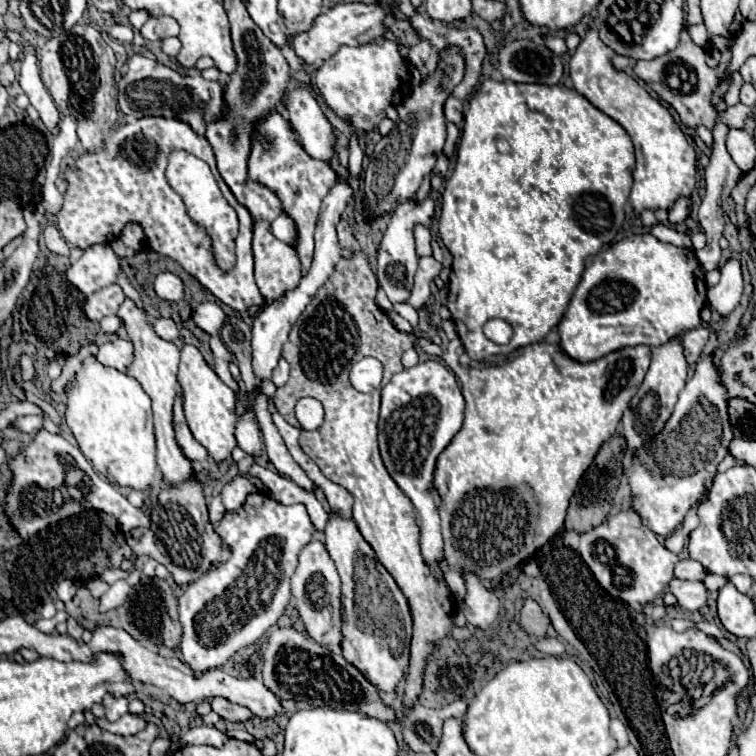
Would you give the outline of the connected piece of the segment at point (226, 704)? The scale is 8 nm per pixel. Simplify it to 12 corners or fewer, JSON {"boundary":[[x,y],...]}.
{"boundary":[[211,698],[209,704],[227,722],[247,722],[249,708],[225,698]]}

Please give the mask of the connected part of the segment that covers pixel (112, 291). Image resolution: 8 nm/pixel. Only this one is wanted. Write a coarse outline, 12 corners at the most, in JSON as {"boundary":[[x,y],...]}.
{"boundary":[[111,284],[85,302],[85,316],[117,314],[125,294]]}

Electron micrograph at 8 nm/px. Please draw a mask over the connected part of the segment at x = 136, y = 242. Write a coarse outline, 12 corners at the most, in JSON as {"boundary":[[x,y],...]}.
{"boundary":[[137,222],[123,228],[127,248],[141,250],[147,246],[145,232]]}

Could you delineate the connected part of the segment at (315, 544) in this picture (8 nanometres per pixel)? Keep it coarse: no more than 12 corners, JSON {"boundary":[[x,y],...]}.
{"boundary":[[323,542],[291,576],[315,642],[341,644],[341,580]]}

